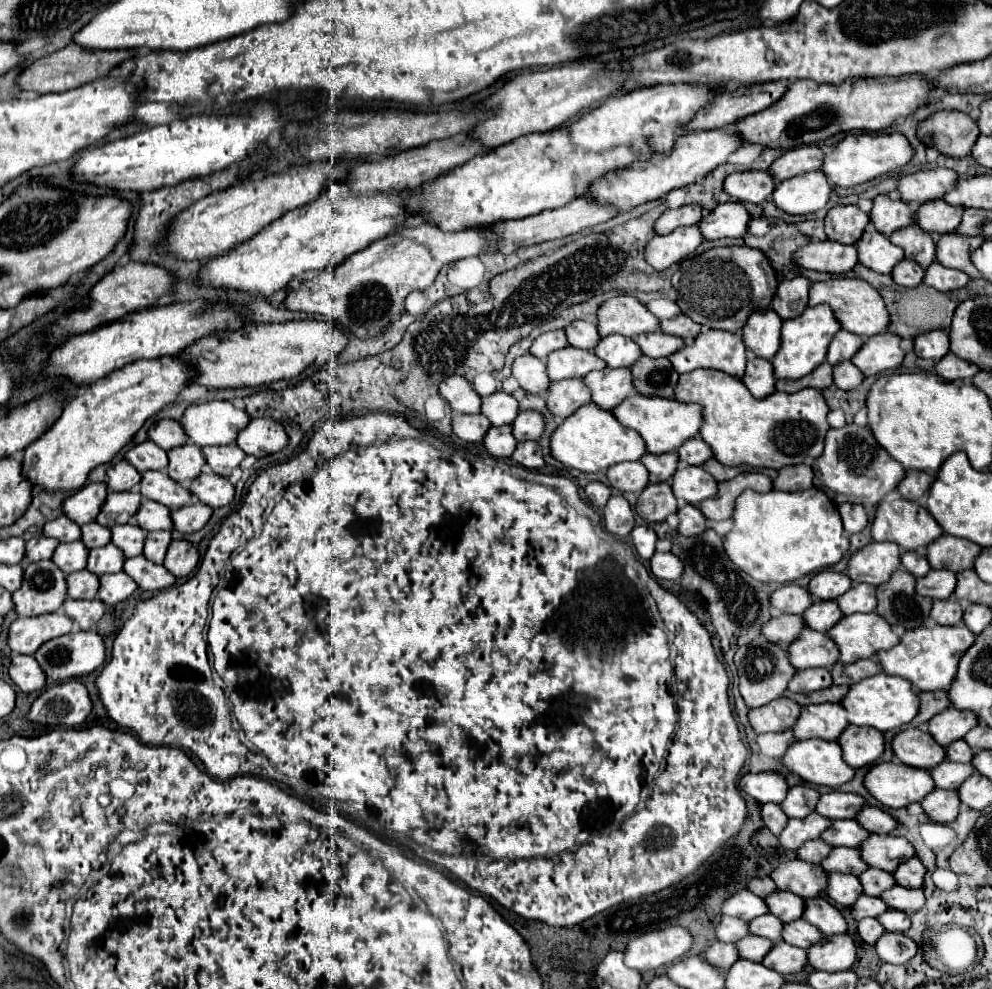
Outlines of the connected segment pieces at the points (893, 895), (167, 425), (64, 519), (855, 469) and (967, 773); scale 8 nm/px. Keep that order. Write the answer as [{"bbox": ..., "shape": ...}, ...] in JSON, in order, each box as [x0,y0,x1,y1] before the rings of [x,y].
[{"bbox":[880,886,926,912],"shape":[[[894,886],[894,890],[886,890],[886,894],[880,896],[884,902],[890,902],[890,908],[902,910],[902,912],[914,912],[920,910],[926,904],[924,890],[912,890],[904,886]]]},{"bbox":[148,418,188,450],"shape":[[[172,418],[158,420],[148,430],[148,436],[152,442],[156,442],[164,450],[172,450],[172,448],[178,448],[178,446],[188,442],[188,436],[186,436],[182,424],[178,420],[172,420]]]},{"bbox":[44,516,82,542],"shape":[[[60,516],[52,522],[46,522],[44,534],[50,538],[58,538],[60,542],[74,542],[74,540],[82,538],[80,526],[74,520],[70,520],[68,516]]]},{"bbox":[814,422,906,506],"shape":[[[854,422],[842,428],[828,430],[824,452],[814,462],[814,468],[818,472],[818,484],[822,488],[846,494],[854,498],[854,502],[860,502],[864,506],[878,504],[888,492],[896,490],[896,486],[906,476],[904,466],[894,462],[894,458],[876,442],[872,430],[868,426],[858,426]]]},{"bbox":[928,762,976,788],"shape":[[[942,762],[942,766],[934,766],[928,770],[936,788],[942,788],[942,786],[962,786],[962,782],[966,778],[970,778],[976,770],[974,766],[970,764],[958,764],[958,762]]]}]

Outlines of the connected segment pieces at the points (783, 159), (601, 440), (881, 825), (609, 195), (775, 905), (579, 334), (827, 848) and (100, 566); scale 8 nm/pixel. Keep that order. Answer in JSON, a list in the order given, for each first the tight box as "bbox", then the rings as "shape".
[{"bbox":[770,144,824,182],"shape":[[[816,144],[810,146],[800,146],[794,150],[784,152],[772,166],[770,166],[770,174],[774,174],[776,182],[794,178],[798,174],[804,172],[814,172],[820,170],[824,162],[824,150]]]},{"bbox":[550,402,646,472],"shape":[[[594,402],[580,406],[556,428],[550,440],[550,448],[556,460],[582,472],[600,472],[624,460],[640,460],[646,454],[642,436],[630,428],[624,428],[610,410],[602,410]]]},{"bbox":[856,806,898,834],"shape":[[[866,806],[866,810],[862,810],[862,814],[858,814],[856,820],[858,824],[862,824],[866,830],[874,834],[892,834],[898,828],[896,818],[892,818],[882,808],[874,808],[874,806]]]},{"bbox":[590,128,744,212],"shape":[[[732,128],[692,130],[684,134],[682,138],[678,138],[674,150],[668,156],[654,154],[646,162],[636,162],[636,166],[630,166],[618,174],[612,174],[612,178],[606,178],[606,182],[600,182],[594,190],[590,190],[590,196],[600,202],[618,204],[618,210],[626,212],[648,200],[658,200],[674,188],[684,188],[694,182],[700,182],[706,174],[716,170],[720,164],[724,164],[728,156],[736,152],[742,144],[744,144],[742,134]]]},{"bbox":[766,892,804,922],"shape":[[[774,892],[766,896],[768,910],[784,922],[794,922],[804,914],[804,900],[792,892]]]},{"bbox":[564,320,600,350],"shape":[[[576,320],[576,322],[568,324],[564,330],[566,330],[566,336],[568,336],[568,344],[570,346],[582,344],[578,348],[584,348],[584,350],[594,350],[594,346],[600,340],[596,324],[590,322],[590,320]]]},{"bbox":[798,838,834,864],"shape":[[[818,838],[814,842],[806,842],[806,846],[802,846],[802,850],[798,850],[798,858],[810,860],[814,864],[820,864],[832,850],[834,850],[832,844],[828,844],[828,842]]]},{"bbox":[88,542,126,576],"shape":[[[110,542],[98,550],[90,550],[88,570],[98,576],[108,574],[108,572],[120,572],[124,568],[124,560],[126,556],[122,554],[122,550],[118,550],[118,546]]]}]

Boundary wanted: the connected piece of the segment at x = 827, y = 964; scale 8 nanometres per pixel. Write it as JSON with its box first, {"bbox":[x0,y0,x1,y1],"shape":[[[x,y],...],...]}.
{"bbox":[808,934,856,972],"shape":[[[850,934],[826,936],[822,942],[808,948],[808,964],[814,970],[844,972],[856,962],[856,942]]]}

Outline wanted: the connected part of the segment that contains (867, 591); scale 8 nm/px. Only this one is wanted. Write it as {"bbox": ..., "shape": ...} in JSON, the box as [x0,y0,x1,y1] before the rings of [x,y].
{"bbox":[836,584,876,616],"shape":[[[858,584],[850,588],[846,594],[836,598],[840,610],[848,616],[854,612],[874,612],[876,610],[876,586],[872,584]]]}

